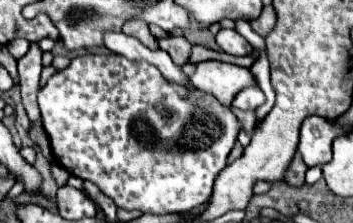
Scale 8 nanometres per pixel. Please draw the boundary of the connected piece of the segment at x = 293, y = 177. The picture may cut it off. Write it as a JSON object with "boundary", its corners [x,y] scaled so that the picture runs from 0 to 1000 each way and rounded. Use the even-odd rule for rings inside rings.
{"boundary":[[[841,682],[830,709],[830,753],[813,753],[813,771],[807,771],[807,825],[858,834],[864,825],[864,771],[870,771],[870,744],[853,717],[853,691]]]}

